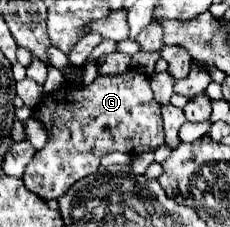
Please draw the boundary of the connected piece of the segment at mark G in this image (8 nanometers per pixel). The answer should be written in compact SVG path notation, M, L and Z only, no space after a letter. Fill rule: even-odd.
M128 70L126 74L118 76L98 76L94 84L80 86L80 88L64 88L62 92L52 92L46 96L40 106L36 108L38 120L48 130L48 142L42 150L36 152L32 162L26 166L24 172L24 184L30 192L44 200L58 200L72 188L74 182L80 178L94 174L100 166L100 160L110 152L124 152L130 156L156 152L164 144L164 128L162 128L162 114L160 104L154 100L154 94L150 90L150 78L142 72Z

